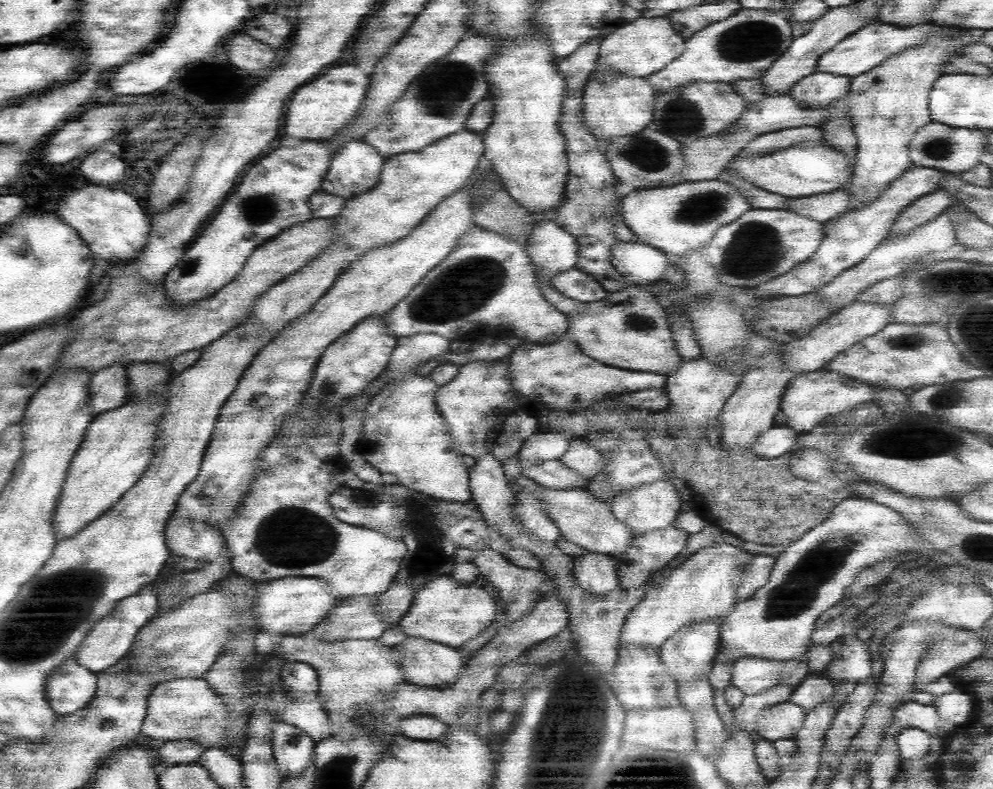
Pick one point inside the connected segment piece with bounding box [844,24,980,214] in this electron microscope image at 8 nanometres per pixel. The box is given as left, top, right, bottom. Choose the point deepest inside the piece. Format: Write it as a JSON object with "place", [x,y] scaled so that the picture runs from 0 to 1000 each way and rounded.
{"place":[895,132]}

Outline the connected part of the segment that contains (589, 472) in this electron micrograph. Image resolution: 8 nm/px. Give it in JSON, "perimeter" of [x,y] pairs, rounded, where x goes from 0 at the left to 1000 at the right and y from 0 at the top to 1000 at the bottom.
{"perimeter":[[[578,555],[578,558],[574,558],[574,565],[572,565],[568,580],[564,580],[564,583],[570,591],[574,591],[576,596],[584,598],[588,606],[596,608],[608,593],[606,578],[608,575],[602,573],[598,565],[594,565],[590,555]]]}

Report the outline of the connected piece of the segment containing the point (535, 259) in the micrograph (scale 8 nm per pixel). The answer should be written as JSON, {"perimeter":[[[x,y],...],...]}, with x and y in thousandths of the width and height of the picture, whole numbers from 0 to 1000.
{"perimeter":[[[558,279],[538,284],[538,292],[530,309],[530,319],[544,365],[554,362],[556,352],[564,345],[580,342],[584,330],[580,302],[566,292]]]}

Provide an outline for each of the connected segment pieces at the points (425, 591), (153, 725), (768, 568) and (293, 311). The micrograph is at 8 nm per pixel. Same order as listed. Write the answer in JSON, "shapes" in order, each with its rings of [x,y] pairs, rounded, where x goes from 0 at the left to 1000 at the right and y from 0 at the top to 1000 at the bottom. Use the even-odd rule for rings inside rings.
{"shapes":[[[[445,730],[445,733],[433,735],[427,745],[423,745],[423,748],[419,750],[417,763],[415,763],[411,778],[405,783],[403,793],[405,793],[405,798],[409,801],[411,809],[427,809],[427,811],[435,811],[435,814],[441,814],[441,816],[453,816],[453,819],[461,819],[461,821],[463,821],[471,809],[477,809],[477,806],[481,806],[481,804],[485,804],[485,801],[493,793],[493,788],[497,786],[497,781],[499,781],[497,758],[493,755],[491,745],[483,745],[483,743],[479,743],[479,740],[463,740],[463,738],[461,738],[459,733],[455,733],[455,730]],[[469,763],[481,763],[481,766],[477,766],[477,776],[479,776],[479,786],[477,786],[477,788],[473,788],[473,781],[471,781],[471,778],[473,778],[473,766],[467,768]],[[469,796],[473,796],[473,801],[469,801]],[[463,801],[465,801],[465,806],[461,806],[461,809],[451,809],[451,806],[449,806],[449,804],[463,804]]],[[[205,859],[171,862],[155,869],[155,875],[149,882],[147,900],[149,907],[145,913],[143,928],[149,935],[157,935],[165,940],[195,938],[199,943],[205,943],[207,951],[211,948],[226,951],[228,943],[232,943],[232,938],[228,935],[228,925],[234,923],[234,918],[238,915],[236,910],[232,910],[232,895],[226,892],[224,882],[218,880]]],[[[761,705],[757,710],[755,717],[751,717],[749,733],[747,733],[747,743],[743,743],[741,758],[743,760],[753,760],[761,753],[763,745],[769,745],[779,725],[779,715],[783,712],[783,707],[777,705]]],[[[465,165],[457,172],[451,172],[449,177],[441,177],[429,185],[425,193],[411,193],[391,203],[385,210],[381,236],[350,251],[344,269],[334,276],[332,309],[324,314],[326,319],[310,337],[302,340],[298,347],[272,365],[272,370],[264,373],[258,380],[252,401],[264,408],[276,423],[278,416],[298,408],[304,395],[314,390],[336,362],[340,350],[365,330],[365,324],[371,324],[379,314],[387,314],[413,299],[413,294],[417,294],[417,289],[421,289],[441,259],[445,259],[451,248],[467,241],[479,221],[481,205],[487,195],[487,172]]]]}

